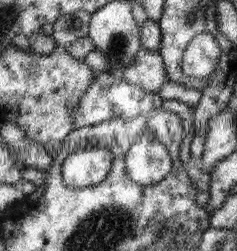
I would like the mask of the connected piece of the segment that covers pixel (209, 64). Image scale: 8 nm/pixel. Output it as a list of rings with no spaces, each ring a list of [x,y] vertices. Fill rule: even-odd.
[[[207,33],[198,34],[192,38],[184,50],[181,62],[182,71],[186,77],[210,78],[210,75],[216,71],[220,55],[221,50],[213,37]]]

